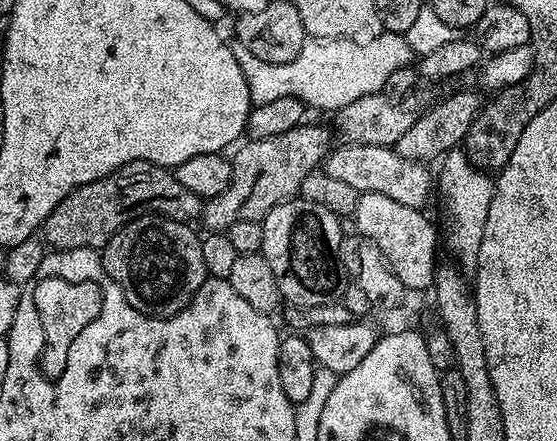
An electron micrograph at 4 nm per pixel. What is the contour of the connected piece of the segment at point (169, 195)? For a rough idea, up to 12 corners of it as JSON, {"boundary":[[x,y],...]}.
{"boundary":[[126,163],[42,226],[53,250],[103,250],[148,214],[192,223],[202,198],[171,168]]}

